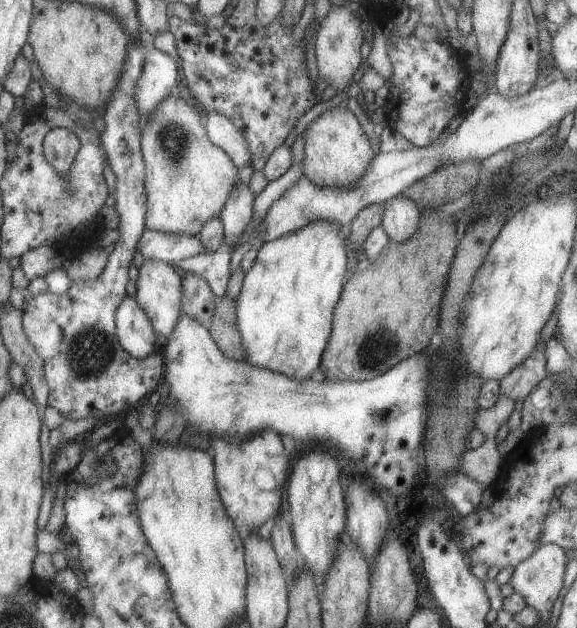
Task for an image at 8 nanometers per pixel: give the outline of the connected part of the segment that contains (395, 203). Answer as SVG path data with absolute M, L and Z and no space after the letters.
M401 194L382 204L385 207L380 225L385 230L388 240L398 244L412 238L419 229L420 211L416 205Z

